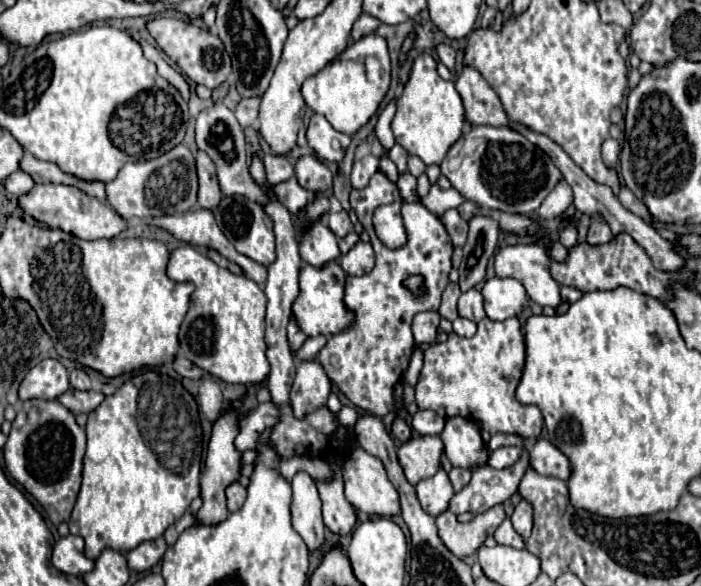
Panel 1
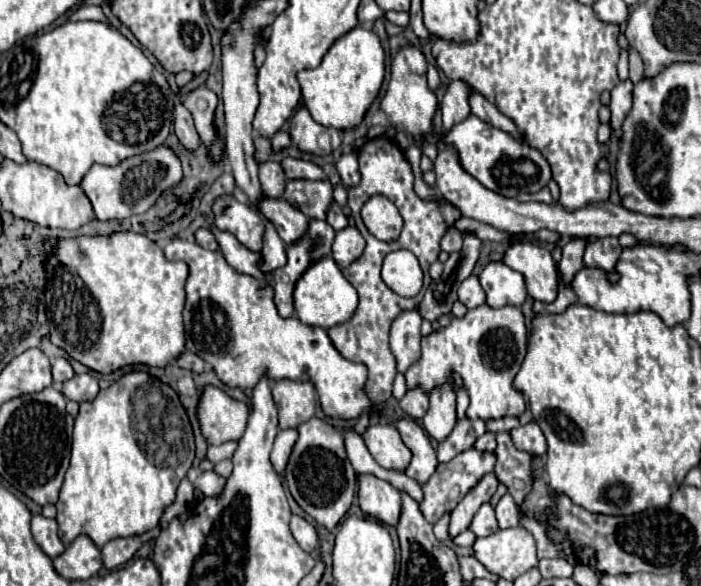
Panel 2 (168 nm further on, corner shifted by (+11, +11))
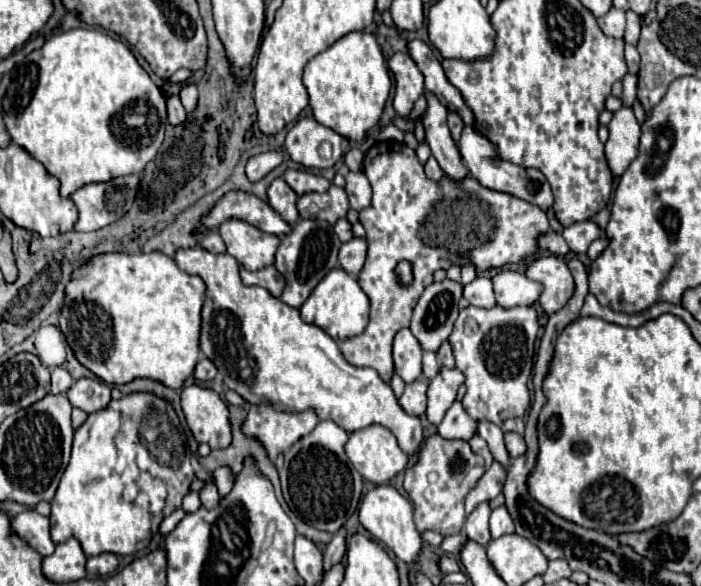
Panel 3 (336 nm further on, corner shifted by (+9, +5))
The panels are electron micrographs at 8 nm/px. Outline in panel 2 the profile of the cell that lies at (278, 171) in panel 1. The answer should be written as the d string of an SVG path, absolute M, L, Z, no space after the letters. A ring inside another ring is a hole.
M263 162L259 166L259 182L261 182L265 196L281 198L283 190L285 190L285 182L287 182L281 164L279 162Z

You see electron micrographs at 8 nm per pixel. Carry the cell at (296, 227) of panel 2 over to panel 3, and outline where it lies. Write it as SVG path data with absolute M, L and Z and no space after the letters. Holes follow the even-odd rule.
M229 192L225 194L215 208L201 220L201 232L209 230L213 226L219 226L227 218L239 218L245 220L253 226L257 226L263 232L275 234L275 236L285 236L291 230L291 224L287 224L271 206L263 200L259 200L253 194L247 192Z

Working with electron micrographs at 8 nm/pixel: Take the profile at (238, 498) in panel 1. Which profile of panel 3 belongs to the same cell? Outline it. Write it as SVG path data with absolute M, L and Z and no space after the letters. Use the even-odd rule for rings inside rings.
M207 480L205 482L205 486L199 490L199 498L201 498L201 504L205 506L205 508L215 508L217 504L219 504L219 490L217 490L217 484L215 484L215 480Z

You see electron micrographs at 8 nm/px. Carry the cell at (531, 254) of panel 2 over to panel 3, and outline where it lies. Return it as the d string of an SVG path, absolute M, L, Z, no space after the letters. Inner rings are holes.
M541 256L535 258L527 270L525 276L543 284L539 304L547 314L553 314L565 306L565 302L573 294L573 276L565 264L563 258L559 256Z

